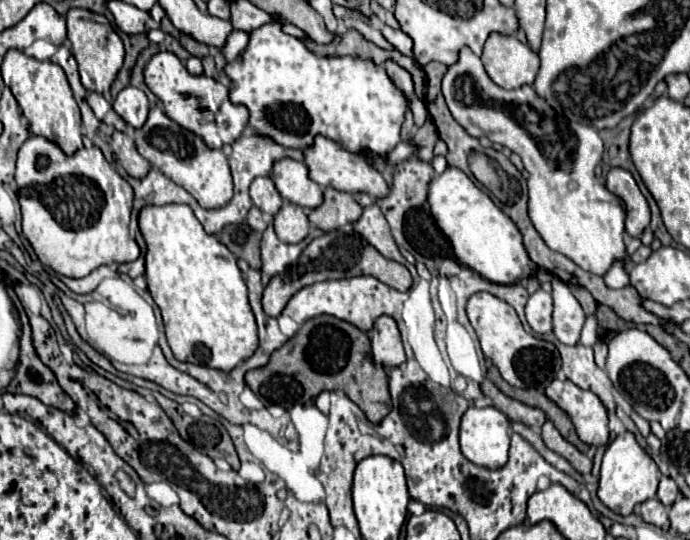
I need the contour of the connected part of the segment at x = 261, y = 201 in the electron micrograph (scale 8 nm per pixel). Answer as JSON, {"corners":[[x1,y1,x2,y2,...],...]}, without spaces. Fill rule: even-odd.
{"corners":[[260,176,252,180,250,198,256,208,260,208,264,214,270,214,270,216,274,216,282,206,282,196,274,188,274,182,270,176]]}

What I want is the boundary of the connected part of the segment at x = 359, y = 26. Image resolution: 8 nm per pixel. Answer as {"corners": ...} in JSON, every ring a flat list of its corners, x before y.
{"corners":[[374,16,371,25,356,17,344,18,344,24,346,24,348,28,357,30,366,40,373,42,381,49,394,49,394,47,383,37,379,28,382,28,384,24,376,16]]}

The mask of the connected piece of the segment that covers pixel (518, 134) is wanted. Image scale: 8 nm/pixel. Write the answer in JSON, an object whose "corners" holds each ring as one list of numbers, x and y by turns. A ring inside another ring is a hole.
{"corners":[[462,48,458,62,448,66,442,78,442,94,450,114,470,136,486,136,522,158,530,174,528,216,548,248,564,254,596,276,604,276,618,260,624,264,632,262,624,246,626,210,620,206,622,200,606,190,594,172,604,150,596,128,558,116,536,96,532,86,516,90,496,86,470,48]]}

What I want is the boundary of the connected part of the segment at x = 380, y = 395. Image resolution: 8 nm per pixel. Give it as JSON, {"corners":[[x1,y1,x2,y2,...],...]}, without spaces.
{"corners":[[326,314,310,318,300,326,300,330,304,332,298,338,294,336,282,348,272,352,266,366,246,372,246,386,262,400,266,408,276,404,286,410,294,404,308,402,324,390,344,390,370,422,380,424,390,412,392,402,384,368,376,368,374,360,370,358,370,340,366,332,358,330,350,322]]}

